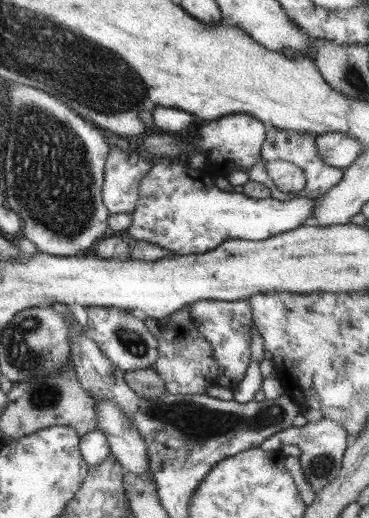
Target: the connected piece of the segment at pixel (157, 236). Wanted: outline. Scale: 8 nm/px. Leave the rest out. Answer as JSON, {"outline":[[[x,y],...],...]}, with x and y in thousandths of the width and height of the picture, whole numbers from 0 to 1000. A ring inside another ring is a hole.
{"outline":[[[442,307],[442,313],[415,319],[377,353],[371,400],[355,413],[360,427],[347,440],[347,452],[366,463],[388,463],[388,467],[425,471],[436,479],[463,483],[463,486],[474,486],[474,492],[558,488],[588,479],[610,463],[718,463],[835,432],[848,396],[854,396],[848,382],[797,378],[789,386],[762,390],[737,378],[691,384],[659,373],[604,369],[556,344],[534,351],[531,344],[512,340],[507,324],[474,317],[463,307]]]}

